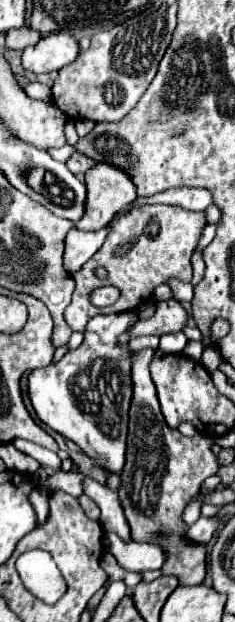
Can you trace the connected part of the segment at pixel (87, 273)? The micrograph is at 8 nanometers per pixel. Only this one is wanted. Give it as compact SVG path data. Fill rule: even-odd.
M144 204L134 206L124 214L118 214L108 224L108 236L102 248L76 272L72 278L76 280L76 290L72 302L68 304L64 318L74 332L84 332L84 326L96 314L128 312L138 308L142 302L152 298L152 290L170 278L178 278L182 282L192 280L192 264L190 256L196 248L202 228L206 226L204 212L190 212L180 206L166 204ZM96 268L104 268L108 278L100 280L94 272ZM116 284L120 288L120 300L114 306L97 308L90 302L90 292L98 286Z

